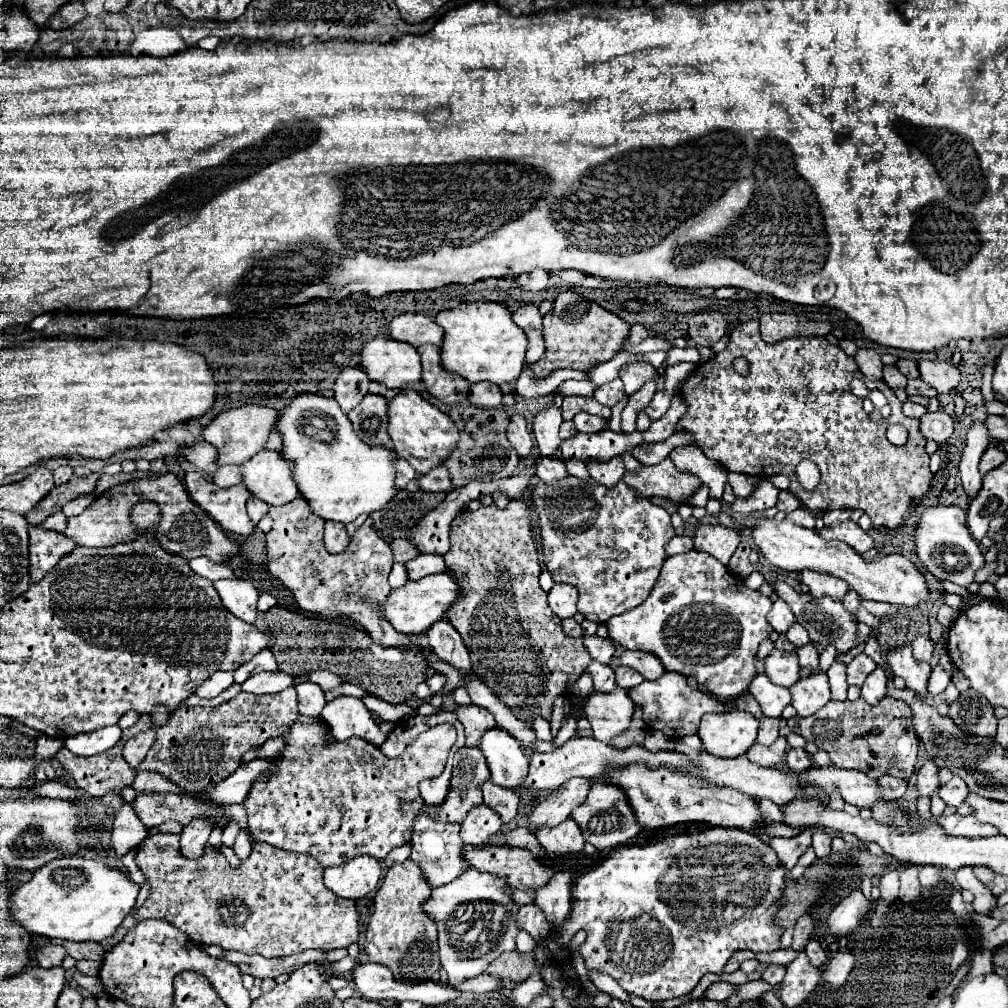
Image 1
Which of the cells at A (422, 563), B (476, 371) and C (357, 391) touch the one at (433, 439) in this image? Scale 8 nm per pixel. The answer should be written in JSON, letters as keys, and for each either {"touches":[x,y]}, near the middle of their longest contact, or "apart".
{"A":"apart","B":"apart","C":"apart"}

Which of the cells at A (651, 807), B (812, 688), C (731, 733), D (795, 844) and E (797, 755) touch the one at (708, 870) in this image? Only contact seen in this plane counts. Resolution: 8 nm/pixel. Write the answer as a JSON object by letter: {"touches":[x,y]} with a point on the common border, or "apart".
{"A":{"touches":[723,826]},"B":"apart","C":"apart","D":{"touches":[780,862]},"E":"apart"}

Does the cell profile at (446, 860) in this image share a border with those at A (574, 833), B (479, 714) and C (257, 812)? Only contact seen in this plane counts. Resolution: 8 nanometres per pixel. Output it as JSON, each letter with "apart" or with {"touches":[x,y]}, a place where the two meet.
{"A":"apart","B":"apart","C":{"touches":[412,825]}}

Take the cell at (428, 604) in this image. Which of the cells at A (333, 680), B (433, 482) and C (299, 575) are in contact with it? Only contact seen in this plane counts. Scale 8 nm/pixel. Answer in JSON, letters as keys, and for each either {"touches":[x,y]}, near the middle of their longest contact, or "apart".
{"A":"apart","B":"apart","C":{"touches":[391,622]}}

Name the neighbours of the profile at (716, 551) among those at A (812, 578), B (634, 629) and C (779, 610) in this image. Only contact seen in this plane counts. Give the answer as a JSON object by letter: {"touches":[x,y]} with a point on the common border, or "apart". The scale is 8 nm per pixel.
{"A":"apart","B":{"touches":[711,556]},"C":"apart"}

